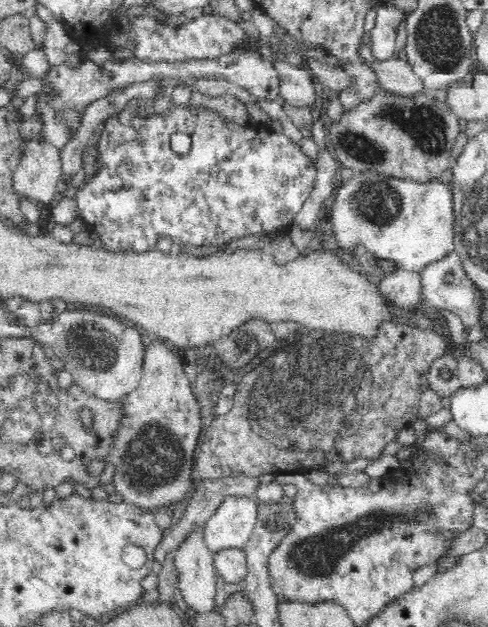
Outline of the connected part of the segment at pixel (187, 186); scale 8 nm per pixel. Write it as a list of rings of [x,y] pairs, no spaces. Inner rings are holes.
[[[170,95],[165,97],[158,96],[153,101],[153,105],[149,105],[149,107],[139,107],[134,102],[120,106],[119,113],[109,117],[109,119],[105,119],[103,121],[103,131],[99,131],[96,134],[99,137],[99,142],[96,145],[96,164],[92,167],[94,172],[88,176],[85,175],[83,183],[80,185],[77,185],[77,182],[74,183],[76,190],[74,191],[73,200],[77,204],[79,218],[95,234],[97,244],[102,244],[99,247],[112,252],[155,250],[157,239],[169,239],[174,247],[177,248],[180,245],[204,246],[223,244],[257,233],[283,233],[293,225],[293,220],[301,210],[301,207],[303,207],[304,199],[307,199],[311,191],[315,177],[313,162],[311,162],[311,158],[304,155],[299,145],[295,145],[280,130],[272,130],[265,124],[254,122],[249,122],[246,125],[241,126],[236,121],[226,119],[219,111],[214,111],[214,109],[198,107],[198,105],[178,105],[178,103],[174,103],[174,99]],[[177,132],[186,133],[191,138],[192,146],[186,155],[178,155],[171,149],[170,138]]]

